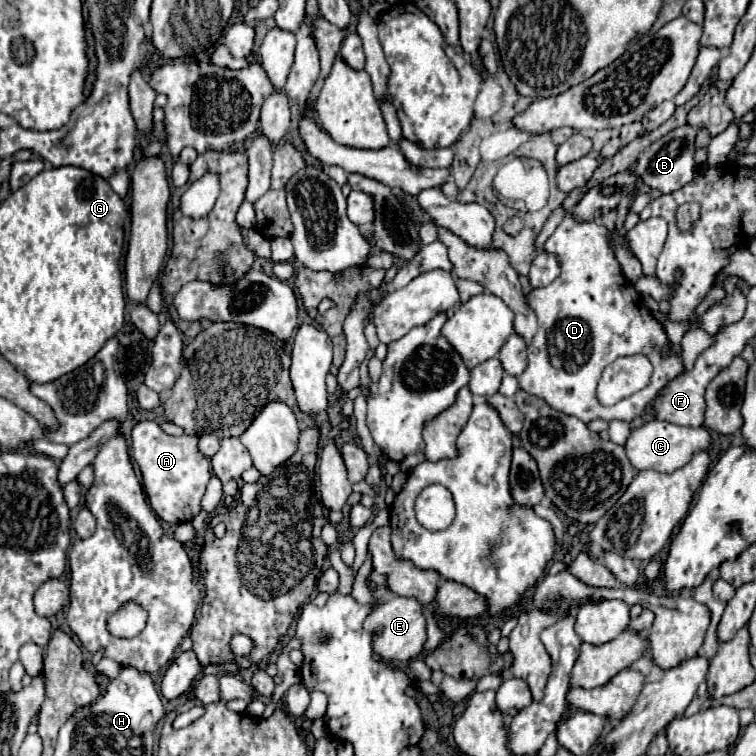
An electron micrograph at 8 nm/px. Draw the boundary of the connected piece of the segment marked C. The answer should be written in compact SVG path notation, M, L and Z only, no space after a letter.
M652 420L652 422L642 424L640 428L636 428L630 434L626 442L626 454L636 470L656 470L656 472L672 474L678 468L682 468L684 464L688 464L688 460L692 460L696 452L704 452L710 446L712 446L712 438L704 426L688 428L688 426L672 424L672 422Z

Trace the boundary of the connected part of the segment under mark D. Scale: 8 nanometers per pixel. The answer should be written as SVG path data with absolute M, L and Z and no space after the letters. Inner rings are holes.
M566 212L556 232L544 244L544 250L548 254L558 254L560 276L544 288L534 288L532 294L528 296L528 304L538 316L538 334L528 346L528 366L518 376L518 384L528 394L542 398L550 408L576 416L584 424L596 418L602 418L606 422L612 422L612 420L632 422L646 408L646 404L666 386L666 382L674 380L684 370L682 358L674 350L672 342L668 340L664 326L654 318L646 302L640 302L640 294L624 278L610 240L612 240L612 230L608 230L606 226L600 226L596 222L578 222L572 212ZM630 354L644 354L650 358L654 366L650 384L644 390L616 402L614 406L602 406L596 398L596 386L602 370L616 358L630 356Z

